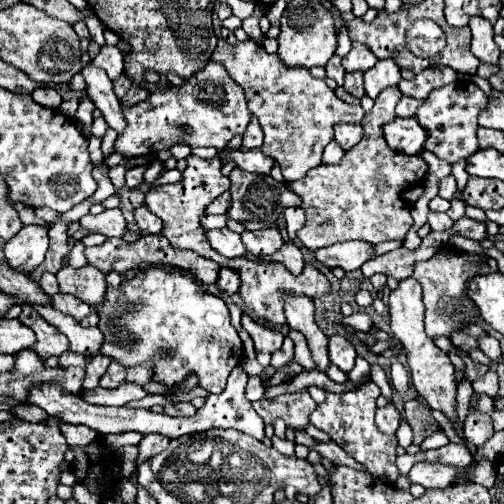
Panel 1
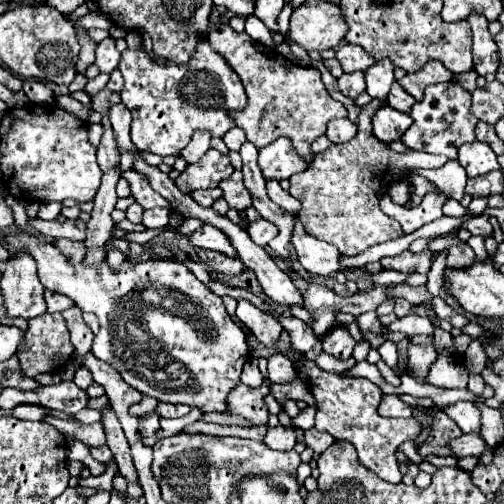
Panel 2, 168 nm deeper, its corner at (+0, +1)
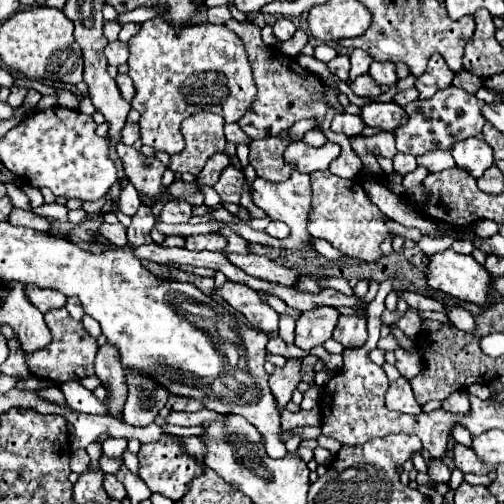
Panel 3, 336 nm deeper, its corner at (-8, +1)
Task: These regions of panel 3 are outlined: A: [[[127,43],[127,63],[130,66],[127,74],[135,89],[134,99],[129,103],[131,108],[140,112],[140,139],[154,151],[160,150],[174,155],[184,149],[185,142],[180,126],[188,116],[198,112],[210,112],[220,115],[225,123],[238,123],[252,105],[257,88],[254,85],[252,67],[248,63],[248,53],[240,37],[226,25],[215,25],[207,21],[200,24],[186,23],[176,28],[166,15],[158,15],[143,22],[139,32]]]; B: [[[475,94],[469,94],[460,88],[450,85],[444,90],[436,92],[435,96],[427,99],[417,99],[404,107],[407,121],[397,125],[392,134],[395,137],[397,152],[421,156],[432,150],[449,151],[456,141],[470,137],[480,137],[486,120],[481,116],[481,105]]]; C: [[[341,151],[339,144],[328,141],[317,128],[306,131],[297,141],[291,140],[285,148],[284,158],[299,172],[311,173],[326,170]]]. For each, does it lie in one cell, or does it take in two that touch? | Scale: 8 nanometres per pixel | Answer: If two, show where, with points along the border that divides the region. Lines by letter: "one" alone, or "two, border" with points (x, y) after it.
A: one
B: one
C: two, border (302, 138), (305, 142), (315, 146), (328, 141)

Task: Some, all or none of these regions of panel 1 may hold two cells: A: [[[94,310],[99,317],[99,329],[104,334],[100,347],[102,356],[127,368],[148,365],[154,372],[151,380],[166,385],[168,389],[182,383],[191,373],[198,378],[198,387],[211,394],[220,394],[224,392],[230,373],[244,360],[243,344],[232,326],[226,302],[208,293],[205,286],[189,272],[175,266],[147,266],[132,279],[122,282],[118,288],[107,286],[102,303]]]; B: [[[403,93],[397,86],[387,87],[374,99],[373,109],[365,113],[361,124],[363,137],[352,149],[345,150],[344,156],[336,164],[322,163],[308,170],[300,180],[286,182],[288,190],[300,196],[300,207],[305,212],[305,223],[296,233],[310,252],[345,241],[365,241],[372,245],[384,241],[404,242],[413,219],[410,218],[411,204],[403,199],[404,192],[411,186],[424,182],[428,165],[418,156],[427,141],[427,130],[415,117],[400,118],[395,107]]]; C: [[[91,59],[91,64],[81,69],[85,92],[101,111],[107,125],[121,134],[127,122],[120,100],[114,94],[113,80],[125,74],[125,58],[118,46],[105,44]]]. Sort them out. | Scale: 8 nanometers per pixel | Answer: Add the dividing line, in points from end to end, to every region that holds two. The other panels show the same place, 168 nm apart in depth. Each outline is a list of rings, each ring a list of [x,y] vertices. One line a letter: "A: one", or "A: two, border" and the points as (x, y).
A: one
B: two, border (397, 116), (382, 126), (384, 142), (398, 152), (417, 155)
C: two, border (91, 64), (101, 68), (112, 80)

